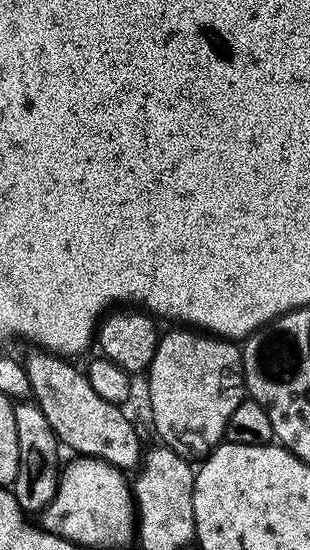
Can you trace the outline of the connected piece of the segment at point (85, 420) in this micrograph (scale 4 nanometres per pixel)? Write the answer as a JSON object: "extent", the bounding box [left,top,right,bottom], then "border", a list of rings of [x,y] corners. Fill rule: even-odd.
{"extent":[23,350,142,470],"border":[[[32,350],[28,360],[23,361],[32,387],[31,399],[40,407],[42,414],[46,414],[46,422],[50,422],[50,430],[54,430],[57,440],[65,449],[73,448],[80,456],[94,456],[121,470],[139,469],[142,461],[140,436],[136,433],[135,426],[128,421],[128,416],[124,413],[125,409],[119,404],[106,402],[106,398],[102,398],[95,392],[94,386],[90,386],[87,375],[81,369],[79,372],[72,364],[75,363],[71,359],[43,350]]]}

